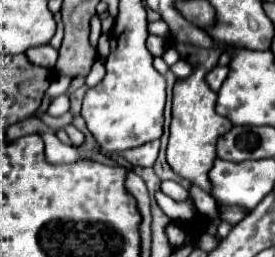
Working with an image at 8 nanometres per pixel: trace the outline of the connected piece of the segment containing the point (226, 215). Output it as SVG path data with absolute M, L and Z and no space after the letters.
M232 207L232 209L220 209L220 219L222 221L228 221L232 225L236 225L238 221L242 221L246 217L246 211L244 209L238 209L238 207Z

